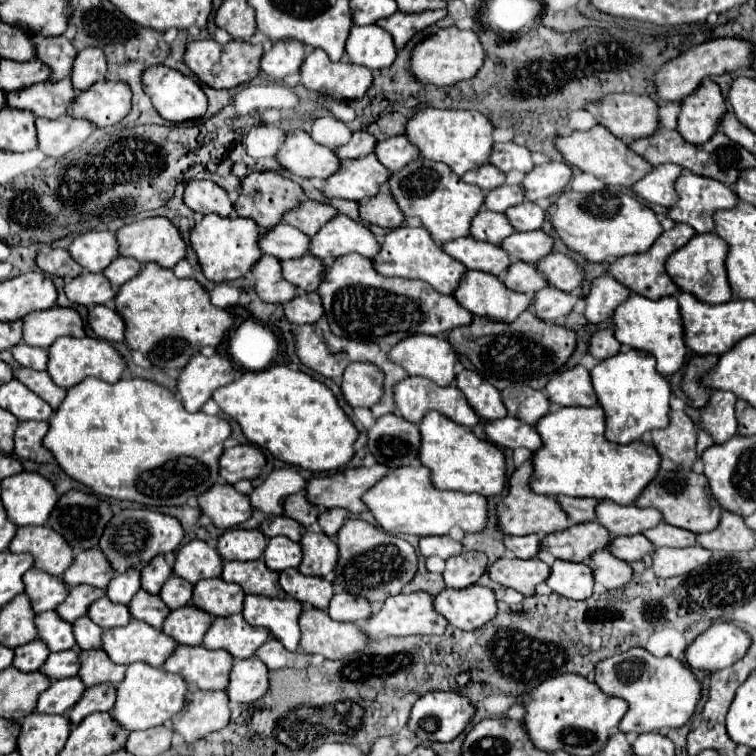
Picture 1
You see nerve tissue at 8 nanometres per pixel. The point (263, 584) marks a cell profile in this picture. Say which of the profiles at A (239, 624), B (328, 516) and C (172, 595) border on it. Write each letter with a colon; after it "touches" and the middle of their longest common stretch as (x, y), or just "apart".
A: apart
B: apart
C: apart

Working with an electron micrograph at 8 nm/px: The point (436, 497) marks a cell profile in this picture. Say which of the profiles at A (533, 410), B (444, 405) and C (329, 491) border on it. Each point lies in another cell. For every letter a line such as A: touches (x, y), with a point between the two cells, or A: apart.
A: apart
B: apart
C: touches (370, 488)

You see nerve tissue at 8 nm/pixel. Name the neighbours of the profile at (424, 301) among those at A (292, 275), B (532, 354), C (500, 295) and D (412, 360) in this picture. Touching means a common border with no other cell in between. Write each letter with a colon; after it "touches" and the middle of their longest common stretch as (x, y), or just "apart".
A: touches (322, 278)
B: touches (463, 326)
C: touches (461, 305)
D: touches (413, 335)

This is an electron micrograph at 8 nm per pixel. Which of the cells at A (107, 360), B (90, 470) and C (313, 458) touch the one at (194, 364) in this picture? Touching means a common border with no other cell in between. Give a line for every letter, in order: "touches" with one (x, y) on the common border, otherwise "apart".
A: apart
B: touches (184, 406)
C: touches (222, 386)

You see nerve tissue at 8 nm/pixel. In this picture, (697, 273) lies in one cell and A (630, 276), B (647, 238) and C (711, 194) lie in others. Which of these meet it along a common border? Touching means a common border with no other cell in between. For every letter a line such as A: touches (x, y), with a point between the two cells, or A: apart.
A: touches (668, 258)
B: apart
C: touches (705, 232)

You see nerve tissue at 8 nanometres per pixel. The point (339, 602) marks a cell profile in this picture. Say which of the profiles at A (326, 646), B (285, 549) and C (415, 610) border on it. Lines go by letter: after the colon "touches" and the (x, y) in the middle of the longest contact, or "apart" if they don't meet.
A: touches (338, 619)
B: apart
C: touches (369, 617)

